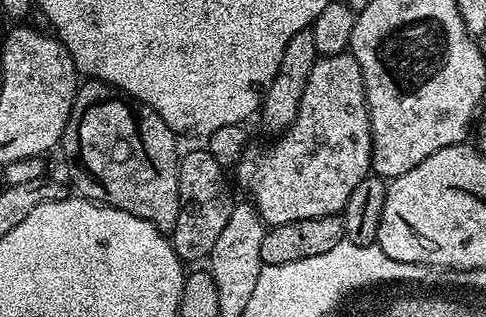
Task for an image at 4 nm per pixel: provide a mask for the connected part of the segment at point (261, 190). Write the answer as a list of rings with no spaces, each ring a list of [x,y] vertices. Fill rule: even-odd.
[[[327,54],[317,59],[312,72],[308,72],[308,84],[304,84],[304,94],[300,96],[298,115],[275,142],[278,143],[271,150],[255,158],[247,157],[236,166],[247,192],[251,194],[254,209],[267,227],[341,212],[348,196],[352,196],[352,188],[356,188],[356,184],[367,178],[372,170],[370,110],[366,106],[362,69],[353,54]]]

